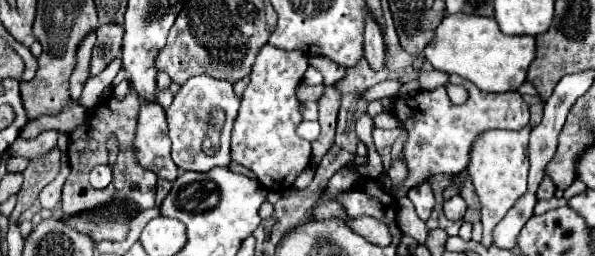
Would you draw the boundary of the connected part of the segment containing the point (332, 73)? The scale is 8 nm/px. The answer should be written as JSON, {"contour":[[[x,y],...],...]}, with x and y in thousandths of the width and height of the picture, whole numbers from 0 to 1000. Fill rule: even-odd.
{"contour":[[[521,219],[521,258],[528,258],[534,281],[541,281],[548,336],[561,336],[565,320],[571,320],[582,297],[582,266],[568,258],[565,242],[558,242],[548,219]]]}

